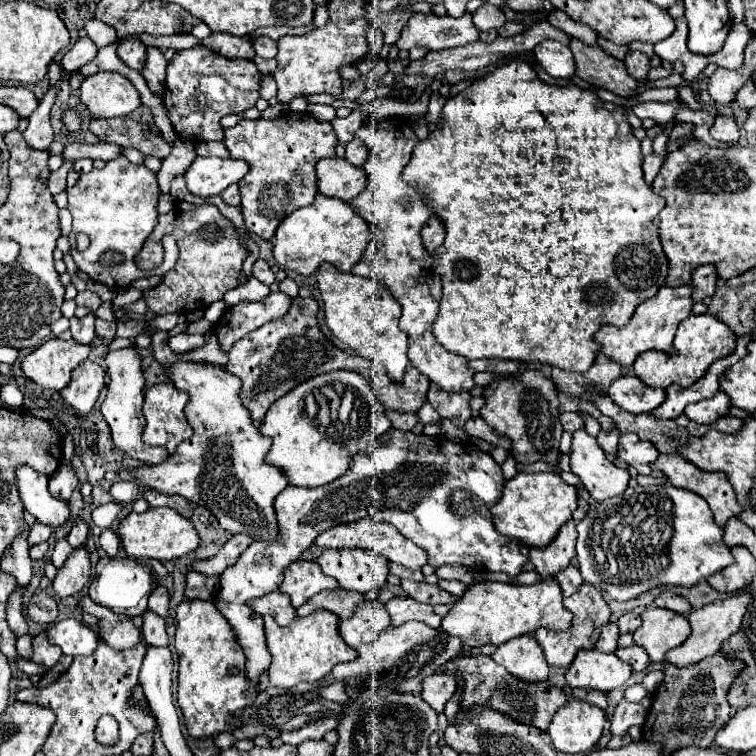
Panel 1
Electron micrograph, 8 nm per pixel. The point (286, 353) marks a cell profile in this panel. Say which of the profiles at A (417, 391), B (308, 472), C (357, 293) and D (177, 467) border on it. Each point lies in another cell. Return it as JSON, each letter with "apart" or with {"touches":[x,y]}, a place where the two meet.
{"A":{"touches":[369,370]},"B":{"touches":[313,377]},"C":{"touches":[366,357]},"D":{"touches":[240,392]}}

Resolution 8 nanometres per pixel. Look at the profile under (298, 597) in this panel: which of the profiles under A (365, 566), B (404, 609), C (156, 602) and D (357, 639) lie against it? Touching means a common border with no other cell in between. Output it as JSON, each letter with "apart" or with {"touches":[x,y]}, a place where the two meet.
{"A":{"touches":[328,575]},"B":"apart","C":"apart","D":"apart"}

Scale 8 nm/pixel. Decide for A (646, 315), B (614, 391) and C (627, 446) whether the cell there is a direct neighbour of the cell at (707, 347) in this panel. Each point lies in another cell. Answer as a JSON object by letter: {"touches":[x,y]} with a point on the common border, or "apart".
{"A":{"touches":[660,350]},"B":{"touches":[648,385]},"C":"apart"}

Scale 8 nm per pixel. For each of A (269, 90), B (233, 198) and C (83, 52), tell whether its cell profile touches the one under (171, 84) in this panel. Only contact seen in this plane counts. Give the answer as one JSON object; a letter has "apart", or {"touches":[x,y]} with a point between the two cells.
{"A":{"touches":[260,86]},"B":"apart","C":"apart"}

